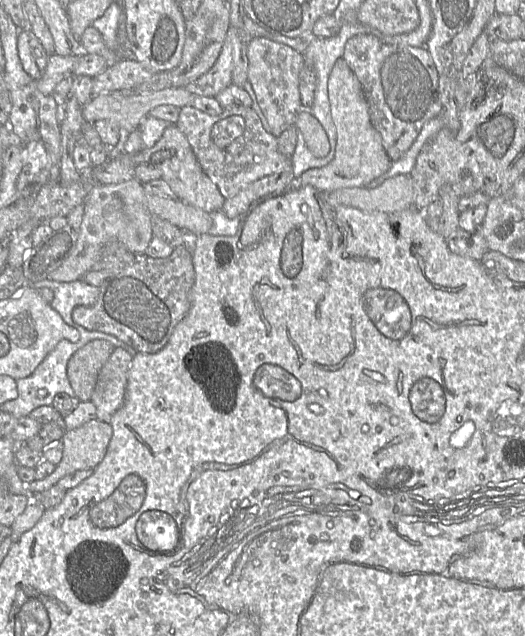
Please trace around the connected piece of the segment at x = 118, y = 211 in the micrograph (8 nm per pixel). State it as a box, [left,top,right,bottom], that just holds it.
[48,178,213,282]

